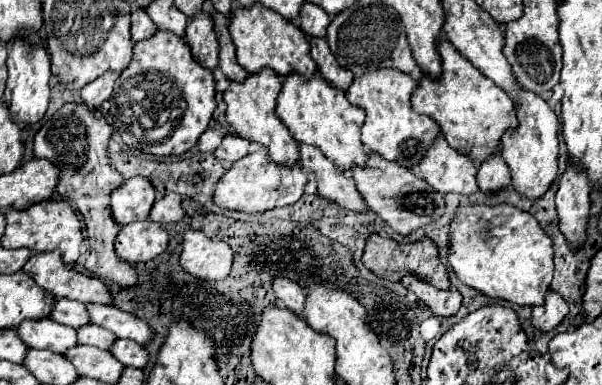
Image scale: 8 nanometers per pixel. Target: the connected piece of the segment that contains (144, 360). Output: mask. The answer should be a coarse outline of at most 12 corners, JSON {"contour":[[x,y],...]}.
{"contour":[[117,339],[111,353],[127,367],[145,367],[147,349],[135,341]]}

